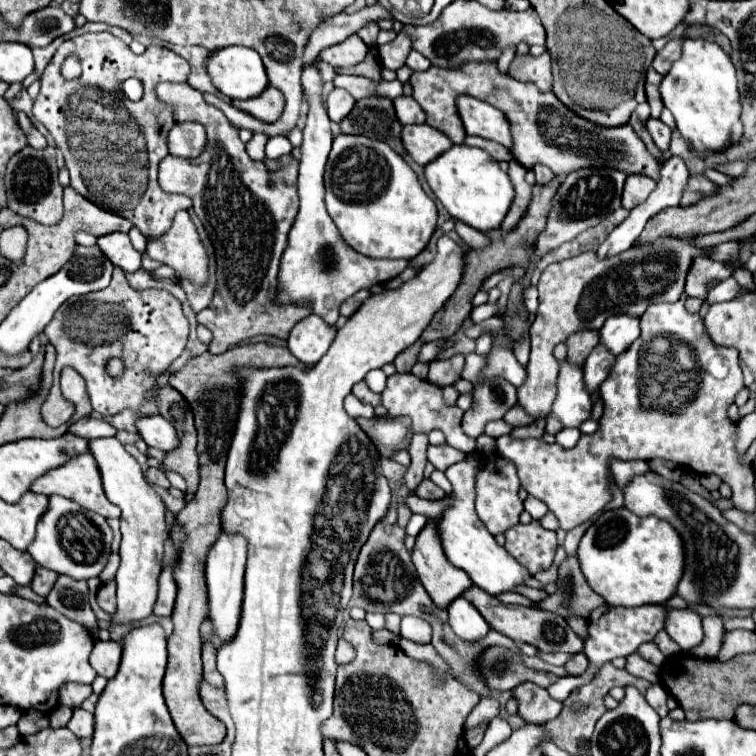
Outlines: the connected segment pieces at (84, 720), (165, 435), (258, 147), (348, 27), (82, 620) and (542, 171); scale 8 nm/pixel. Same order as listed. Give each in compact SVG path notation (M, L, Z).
M74 708L74 714L68 722L68 728L78 736L78 738L90 738L94 732L94 714L82 710L82 708Z
M138 416L136 428L150 448L170 452L180 446L180 436L176 428L172 428L172 424L162 416Z
M254 134L250 138L250 142L246 144L246 152L252 160L264 160L264 144L266 144L268 136L266 134Z
M374 4L374 6L366 6L354 14L346 14L346 12L340 12L328 20L324 20L318 28L314 28L310 40L308 40L308 46L304 50L304 64L306 62L312 62L322 48L326 46L332 46L332 44L338 44L342 40L346 40L348 36L356 34L360 28L364 28L366 24L370 22L380 22L380 20L394 20L392 14L386 10L386 8L380 8L380 4Z
M60 576L52 592L46 596L48 606L68 616L72 622L84 626L94 638L98 638L98 622L88 604L86 580L74 580L70 576Z
M536 164L532 170L534 170L534 174L536 174L536 184L540 184L540 186L550 184L550 182L556 178L554 172L552 172L548 166L544 166L544 164Z

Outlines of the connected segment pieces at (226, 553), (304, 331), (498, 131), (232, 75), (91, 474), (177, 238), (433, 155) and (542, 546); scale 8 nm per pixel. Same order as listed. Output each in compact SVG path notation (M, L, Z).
M222 532L206 558L206 584L210 600L208 618L212 618L214 630L222 642L228 642L238 628L244 588L244 566L246 566L246 540L242 536L228 536Z
M310 314L292 328L286 344L300 362L314 366L328 352L330 344L336 338L336 332L336 326L326 324L320 316Z
M462 94L456 98L456 108L458 108L458 116L462 118L466 134L500 142L506 148L512 146L512 136L510 136L510 128L504 112L468 94Z
M228 46L208 58L214 86L228 98L248 100L260 96L270 84L260 54L246 46Z
M82 454L78 458L72 458L70 462L66 462L64 466L56 468L56 470L50 470L46 472L44 476L40 476L36 480L36 484L30 486L32 492L36 494L46 494L46 496L52 496L52 494L58 494L58 496L64 496L64 498L70 498L74 502L78 502L80 506L104 516L104 518L118 518L120 516L120 508L116 508L106 496L104 496L104 486L102 486L102 480L100 480L100 468L96 468L96 460L92 454Z
M184 210L174 216L172 228L162 238L148 242L146 254L174 268L178 280L186 278L194 284L206 284L208 280L208 252L190 214Z
M428 124L418 126L404 126L402 128L402 142L412 156L414 162L426 166L432 160L436 160L440 154L444 154L448 148L452 148L452 140L438 132L436 128Z
M532 520L530 524L516 524L506 530L504 548L522 566L526 566L532 576L552 564L556 546L556 532L542 528L538 520Z

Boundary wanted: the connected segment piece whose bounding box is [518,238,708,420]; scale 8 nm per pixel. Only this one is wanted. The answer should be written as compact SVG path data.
M658 238L646 246L634 246L620 256L596 260L594 252L550 264L538 282L540 306L530 326L530 362L526 366L528 380L518 388L518 404L534 420L546 418L556 400L556 376L558 360L552 356L552 348L564 342L572 332L580 328L602 328L604 320L614 314L642 316L652 302L676 302L684 292L686 272L690 262L698 254L708 254L706 248L694 248L690 240Z

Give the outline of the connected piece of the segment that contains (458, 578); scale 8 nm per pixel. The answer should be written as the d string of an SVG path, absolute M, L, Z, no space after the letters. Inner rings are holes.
M428 520L426 526L416 536L416 546L412 550L412 562L416 566L418 578L424 584L426 592L432 596L434 604L440 606L440 608L446 608L456 596L460 596L466 588L472 586L472 580L468 580L468 574L462 568L452 566L452 562L444 556L444 548L440 544L440 534L438 534L438 522L436 520Z

